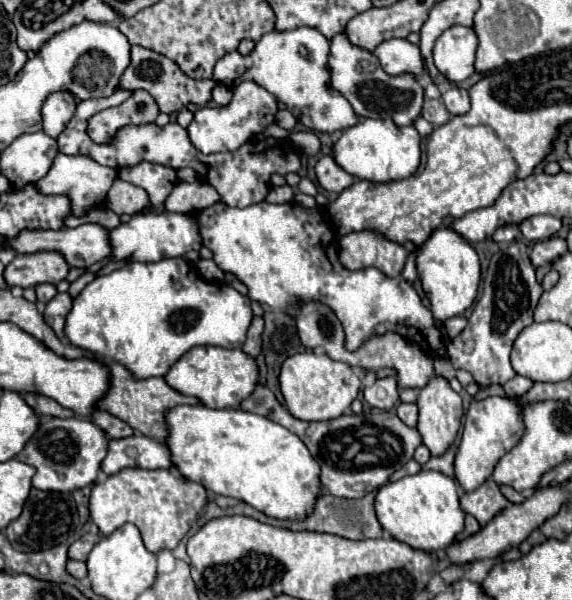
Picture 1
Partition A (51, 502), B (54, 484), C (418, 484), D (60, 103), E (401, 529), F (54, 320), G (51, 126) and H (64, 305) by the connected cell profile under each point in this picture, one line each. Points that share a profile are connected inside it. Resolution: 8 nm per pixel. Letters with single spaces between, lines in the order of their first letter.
A
B
C E
D G
F H

